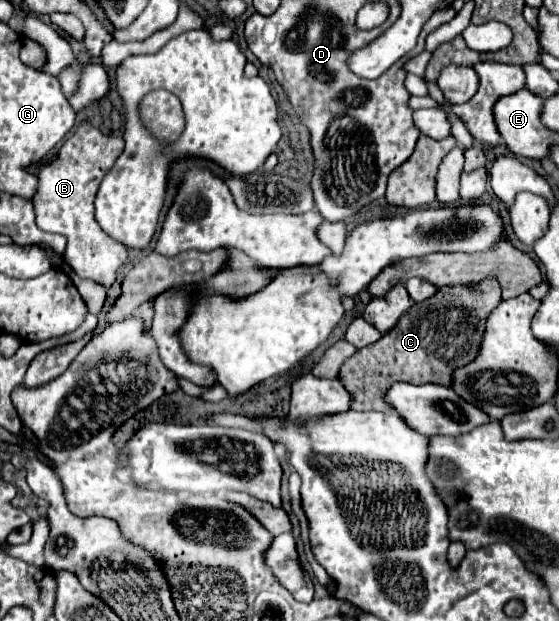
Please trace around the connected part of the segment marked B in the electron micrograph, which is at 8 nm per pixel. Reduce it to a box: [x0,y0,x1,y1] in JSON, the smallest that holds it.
[30,120,128,288]

